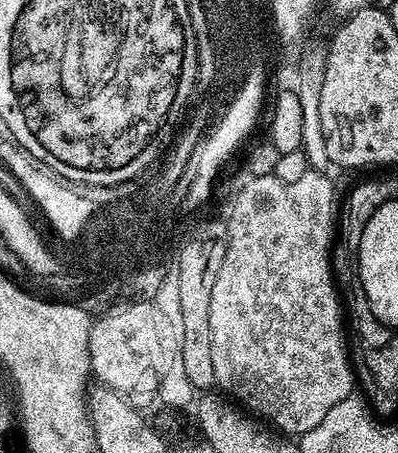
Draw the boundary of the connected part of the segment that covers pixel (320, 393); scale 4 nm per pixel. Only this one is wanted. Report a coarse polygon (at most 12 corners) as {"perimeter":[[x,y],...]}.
{"perimeter":[[250,179],[213,284],[215,386],[302,436],[357,386],[335,186]]}

